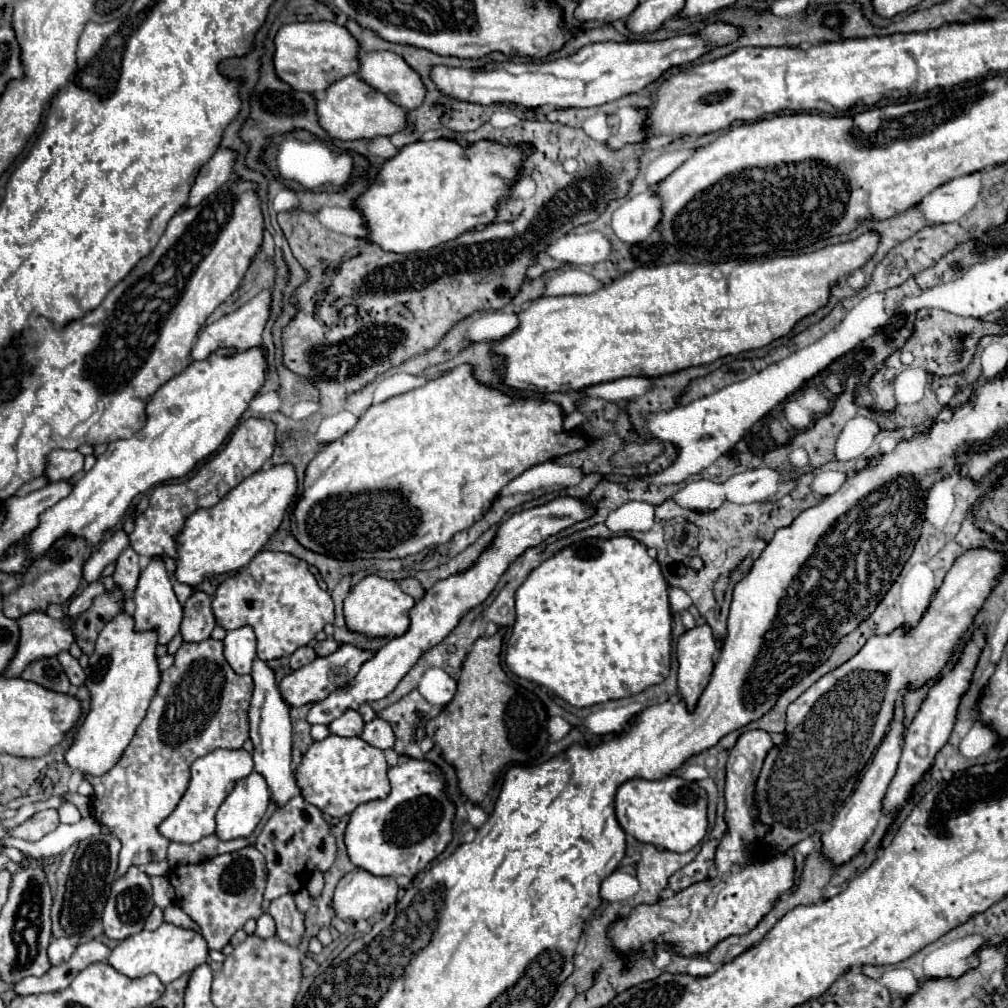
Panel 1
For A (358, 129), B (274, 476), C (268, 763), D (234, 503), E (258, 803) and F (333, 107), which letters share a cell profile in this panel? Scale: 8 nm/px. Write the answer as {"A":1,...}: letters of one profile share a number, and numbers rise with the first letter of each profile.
{"A":1,"B":2,"C":3,"D":2,"E":4,"F":1}

